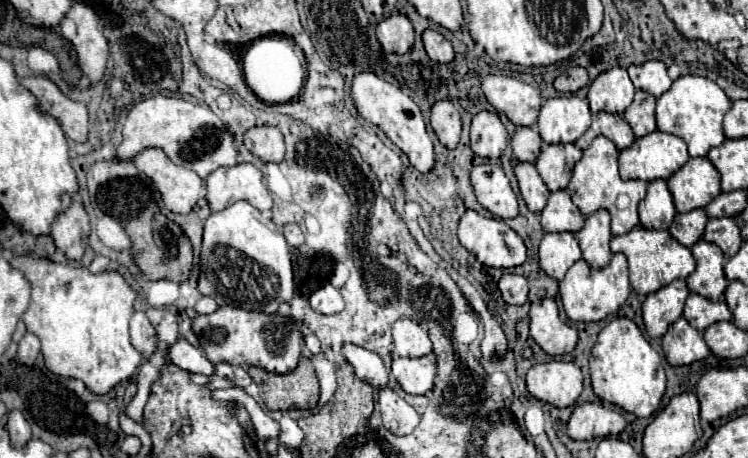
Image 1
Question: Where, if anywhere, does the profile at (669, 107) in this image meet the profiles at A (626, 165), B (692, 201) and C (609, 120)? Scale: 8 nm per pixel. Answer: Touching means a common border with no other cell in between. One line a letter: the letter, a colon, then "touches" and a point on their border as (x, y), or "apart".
A: touches (679, 137)
B: touches (697, 156)
C: apart

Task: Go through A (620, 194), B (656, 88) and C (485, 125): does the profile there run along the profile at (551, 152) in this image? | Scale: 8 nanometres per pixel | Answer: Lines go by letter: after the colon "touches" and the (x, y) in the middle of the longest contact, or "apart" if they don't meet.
A: touches (573, 168)
B: apart
C: apart

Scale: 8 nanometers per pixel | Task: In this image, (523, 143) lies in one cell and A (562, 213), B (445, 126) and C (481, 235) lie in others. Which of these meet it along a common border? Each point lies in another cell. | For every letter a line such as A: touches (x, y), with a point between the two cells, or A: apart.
A: apart
B: apart
C: apart

